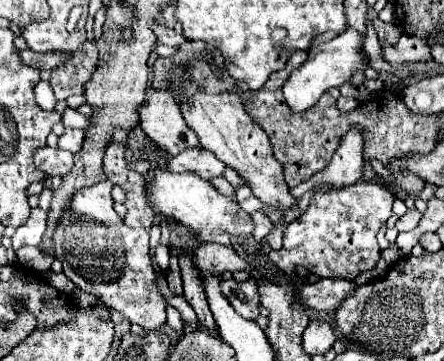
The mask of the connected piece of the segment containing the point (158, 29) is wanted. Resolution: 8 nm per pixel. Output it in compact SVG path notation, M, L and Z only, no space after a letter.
M162 24L154 26L154 32L156 32L156 36L158 36L158 42L168 44L168 46L174 46L174 48L178 48L178 46L186 40L182 34L176 34L172 28L166 28L166 26L162 26Z

